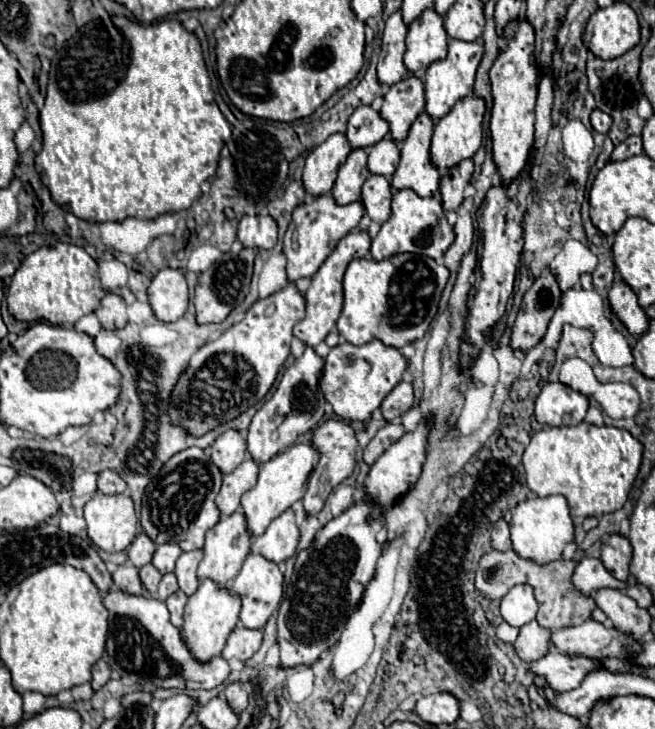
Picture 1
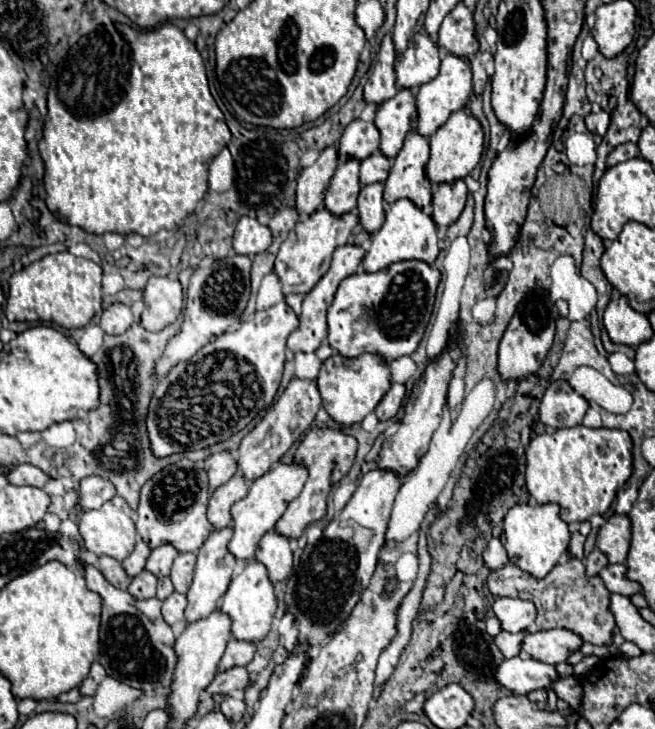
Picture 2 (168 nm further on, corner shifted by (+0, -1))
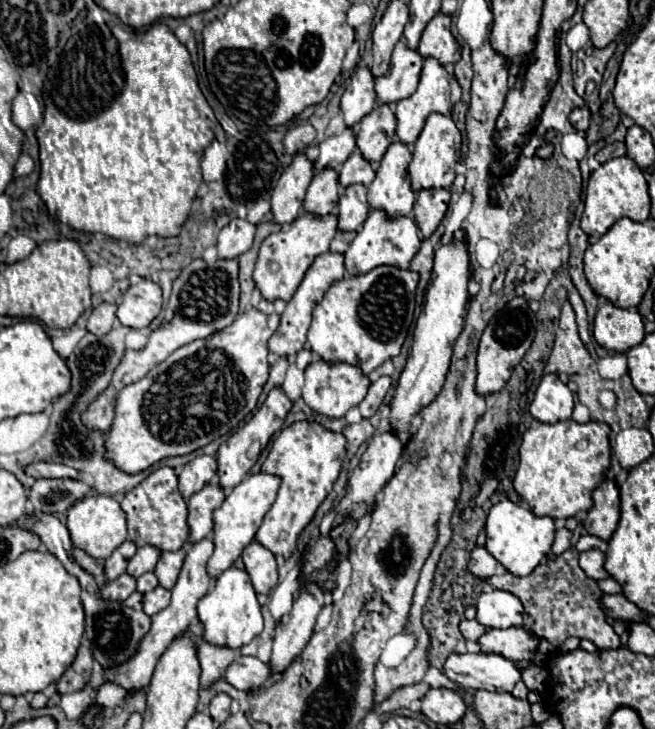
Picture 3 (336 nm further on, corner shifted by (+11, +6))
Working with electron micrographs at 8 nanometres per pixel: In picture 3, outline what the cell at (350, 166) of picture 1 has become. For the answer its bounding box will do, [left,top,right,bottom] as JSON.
[304,169,338,215]

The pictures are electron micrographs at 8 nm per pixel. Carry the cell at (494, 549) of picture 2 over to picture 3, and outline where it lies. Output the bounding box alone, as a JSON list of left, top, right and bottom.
[468,547,496,579]

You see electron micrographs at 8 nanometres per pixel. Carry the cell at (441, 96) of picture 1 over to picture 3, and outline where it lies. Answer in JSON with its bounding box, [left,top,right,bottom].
[396,57,460,145]

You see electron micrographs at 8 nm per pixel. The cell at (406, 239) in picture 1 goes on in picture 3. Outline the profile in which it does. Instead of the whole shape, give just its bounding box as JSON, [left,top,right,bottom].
[344,211,420,275]

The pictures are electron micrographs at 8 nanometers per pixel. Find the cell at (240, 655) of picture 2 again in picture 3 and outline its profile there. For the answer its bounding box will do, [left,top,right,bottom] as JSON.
[196,641,234,687]

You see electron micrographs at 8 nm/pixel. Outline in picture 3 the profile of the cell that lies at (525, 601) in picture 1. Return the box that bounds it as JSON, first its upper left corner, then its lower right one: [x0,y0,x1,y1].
[476,591,522,627]

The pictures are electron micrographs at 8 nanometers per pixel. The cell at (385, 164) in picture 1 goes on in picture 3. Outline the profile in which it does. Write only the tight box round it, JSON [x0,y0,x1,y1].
[338,151,374,187]

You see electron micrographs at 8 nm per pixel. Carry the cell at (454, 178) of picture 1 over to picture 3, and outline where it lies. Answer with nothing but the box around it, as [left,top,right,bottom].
[414,189,450,239]

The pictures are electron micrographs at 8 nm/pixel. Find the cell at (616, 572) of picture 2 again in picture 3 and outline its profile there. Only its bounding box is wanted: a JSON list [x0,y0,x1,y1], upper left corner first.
[580,549,610,579]

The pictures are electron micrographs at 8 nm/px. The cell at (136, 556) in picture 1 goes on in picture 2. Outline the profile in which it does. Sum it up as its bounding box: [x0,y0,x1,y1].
[123,538,151,576]

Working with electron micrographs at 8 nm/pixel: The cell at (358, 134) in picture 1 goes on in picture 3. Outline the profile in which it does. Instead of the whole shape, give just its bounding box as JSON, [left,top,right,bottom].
[314,129,356,171]

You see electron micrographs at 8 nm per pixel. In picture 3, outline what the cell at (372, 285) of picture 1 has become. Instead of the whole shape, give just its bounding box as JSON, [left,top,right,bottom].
[308,265,420,375]

